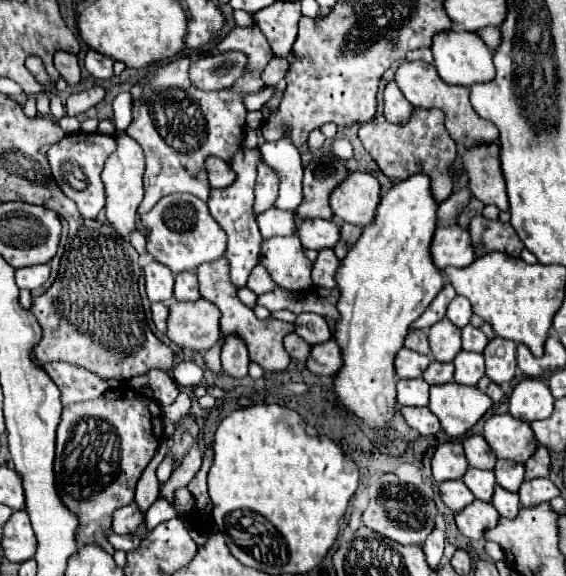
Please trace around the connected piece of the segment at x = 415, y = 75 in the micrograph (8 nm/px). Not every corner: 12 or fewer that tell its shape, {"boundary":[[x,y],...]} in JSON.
{"boundary":[[424,60],[394,80],[412,106],[438,108],[458,146],[488,144],[498,128]]}

